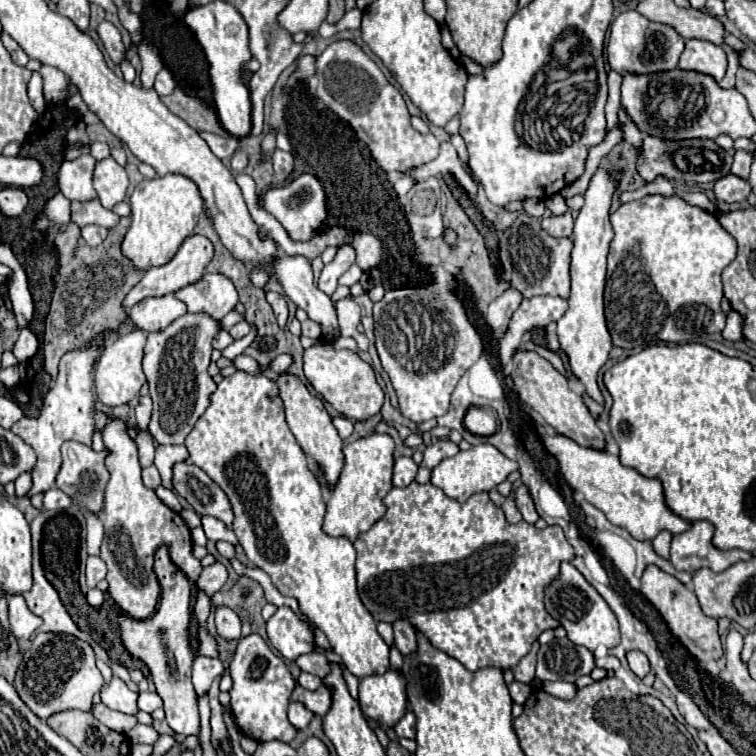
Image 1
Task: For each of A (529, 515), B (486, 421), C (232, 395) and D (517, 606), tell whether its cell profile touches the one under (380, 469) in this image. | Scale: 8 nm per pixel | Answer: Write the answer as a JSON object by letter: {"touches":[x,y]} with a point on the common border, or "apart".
{"A":"apart","B":"apart","C":{"touches":[323,522]},"D":{"touches":[378,519]}}

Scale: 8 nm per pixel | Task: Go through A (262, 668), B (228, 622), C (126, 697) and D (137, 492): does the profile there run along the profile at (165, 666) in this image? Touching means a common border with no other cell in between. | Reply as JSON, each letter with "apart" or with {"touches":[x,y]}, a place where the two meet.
{"A":"apart","B":"apart","C":"apart","D":{"touches":[159,582]}}

